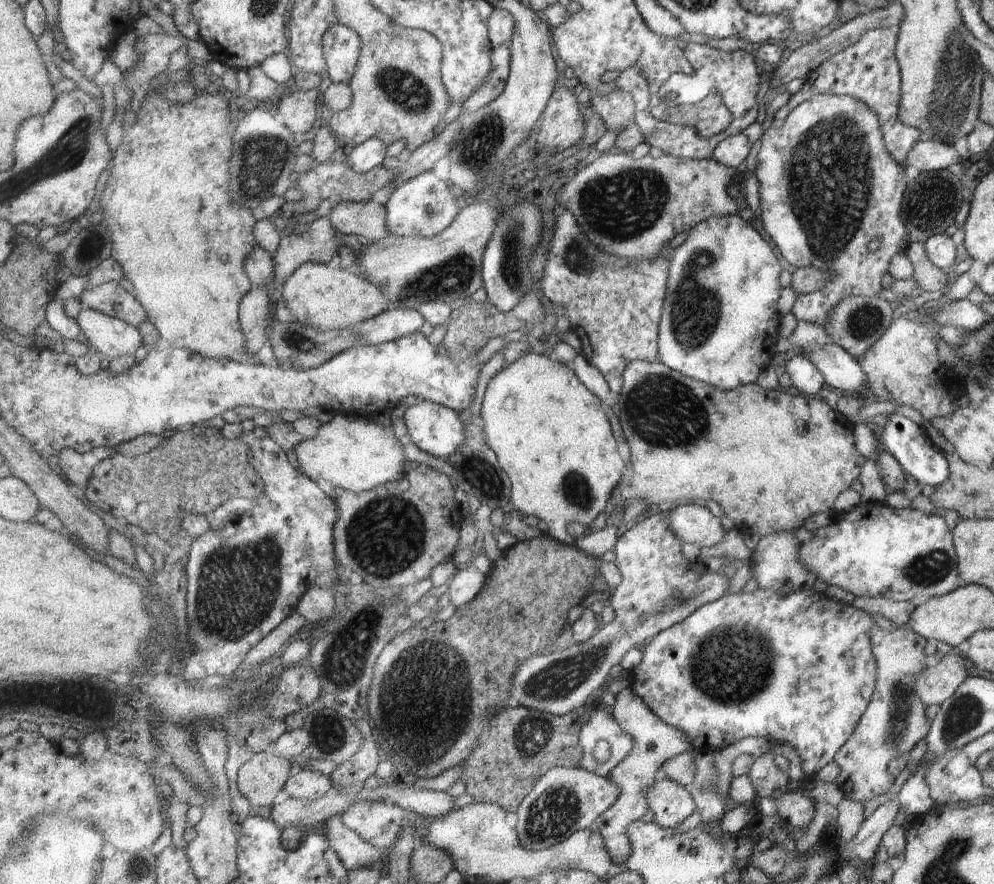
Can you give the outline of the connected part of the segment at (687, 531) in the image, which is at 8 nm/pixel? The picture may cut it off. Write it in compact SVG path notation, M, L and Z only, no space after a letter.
M688 504L675 507L670 514L673 530L685 544L711 548L720 544L727 534L720 518L713 516L708 508Z

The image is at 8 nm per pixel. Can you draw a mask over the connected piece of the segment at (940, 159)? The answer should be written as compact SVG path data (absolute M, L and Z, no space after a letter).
M924 139L916 142L906 156L904 166L918 169L920 173L947 169L950 165L962 162L954 147L939 141Z

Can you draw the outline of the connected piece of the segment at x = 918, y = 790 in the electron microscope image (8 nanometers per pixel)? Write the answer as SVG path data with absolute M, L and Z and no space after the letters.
M923 769L916 770L906 780L906 784L904 784L902 790L896 796L899 812L904 812L904 814L921 817L933 810L931 806L934 801L930 799Z

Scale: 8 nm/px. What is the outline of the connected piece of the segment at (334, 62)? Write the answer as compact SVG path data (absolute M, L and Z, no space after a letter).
M343 23L334 24L324 37L324 44L333 83L351 86L363 50L360 34Z

